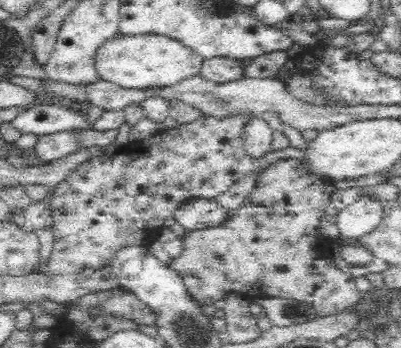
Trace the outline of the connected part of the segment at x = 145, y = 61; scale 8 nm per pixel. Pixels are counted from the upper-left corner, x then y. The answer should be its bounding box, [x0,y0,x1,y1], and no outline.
[96,34,204,89]

